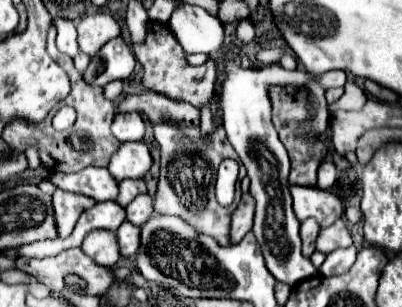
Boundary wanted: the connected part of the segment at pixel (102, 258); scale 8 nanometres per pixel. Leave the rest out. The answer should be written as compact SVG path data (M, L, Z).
M92 230L82 242L82 250L102 266L114 266L120 260L116 234L110 230Z

